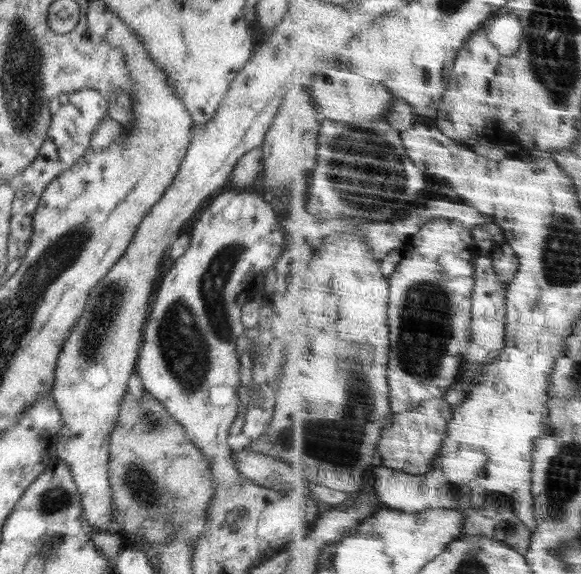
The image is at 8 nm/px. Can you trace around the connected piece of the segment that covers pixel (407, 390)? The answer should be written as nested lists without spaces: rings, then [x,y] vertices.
[[[435,219],[427,223],[413,241],[409,241],[405,259],[389,277],[391,285],[390,323],[391,353],[389,353],[389,387],[391,411],[395,415],[411,411],[422,402],[444,398],[459,381],[467,351],[473,342],[475,271],[482,250],[473,239],[473,231],[453,219]]]

